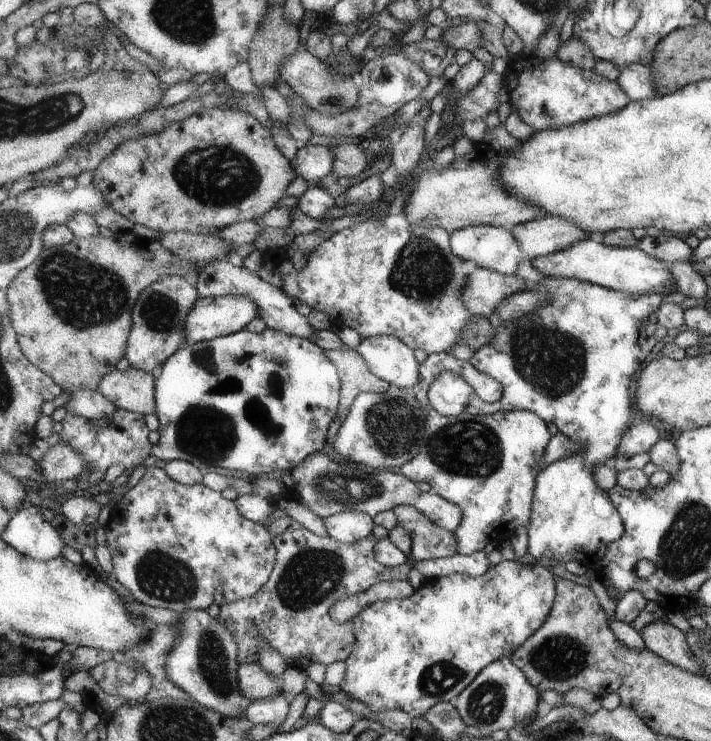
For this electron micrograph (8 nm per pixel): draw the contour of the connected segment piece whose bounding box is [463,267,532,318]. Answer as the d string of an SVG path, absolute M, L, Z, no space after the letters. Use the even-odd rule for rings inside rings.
M478 268L463 291L465 305L472 313L489 318L499 305L532 284L516 275L504 275L486 268Z

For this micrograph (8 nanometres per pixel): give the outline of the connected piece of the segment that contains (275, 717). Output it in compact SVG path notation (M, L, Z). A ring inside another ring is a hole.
M283 695L272 701L252 701L245 718L252 725L282 725L288 717L289 705Z

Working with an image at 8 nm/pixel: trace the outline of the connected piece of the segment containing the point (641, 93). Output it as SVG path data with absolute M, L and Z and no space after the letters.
M639 63L620 70L617 84L628 96L629 102L654 99L658 95L653 71Z

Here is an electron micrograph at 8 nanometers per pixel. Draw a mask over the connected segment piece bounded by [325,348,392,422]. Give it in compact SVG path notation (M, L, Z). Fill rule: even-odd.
M328 350L327 357L340 372L341 407L338 419L344 421L356 398L363 393L383 394L390 391L392 386L384 379L377 378L362 356L356 350Z

